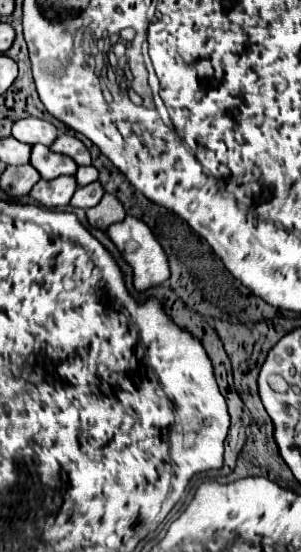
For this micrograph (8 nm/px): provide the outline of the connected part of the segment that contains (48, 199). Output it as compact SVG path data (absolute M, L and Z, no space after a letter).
M61 175L61 177L55 177L51 181L47 181L47 179L37 181L29 195L35 201L39 201L41 205L53 209L53 207L67 205L71 201L75 189L77 189L75 177L73 175Z

